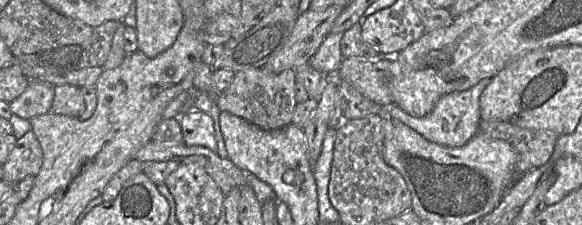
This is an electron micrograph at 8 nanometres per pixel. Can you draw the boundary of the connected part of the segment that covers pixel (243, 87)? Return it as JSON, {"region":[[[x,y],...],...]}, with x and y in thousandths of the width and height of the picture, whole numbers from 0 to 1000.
{"region":[[[430,302],[404,320],[393,387],[375,418],[373,462],[380,498],[393,498],[457,582],[476,578],[502,547],[510,467],[507,378],[509,324],[503,307],[469,329],[452,302]]]}

